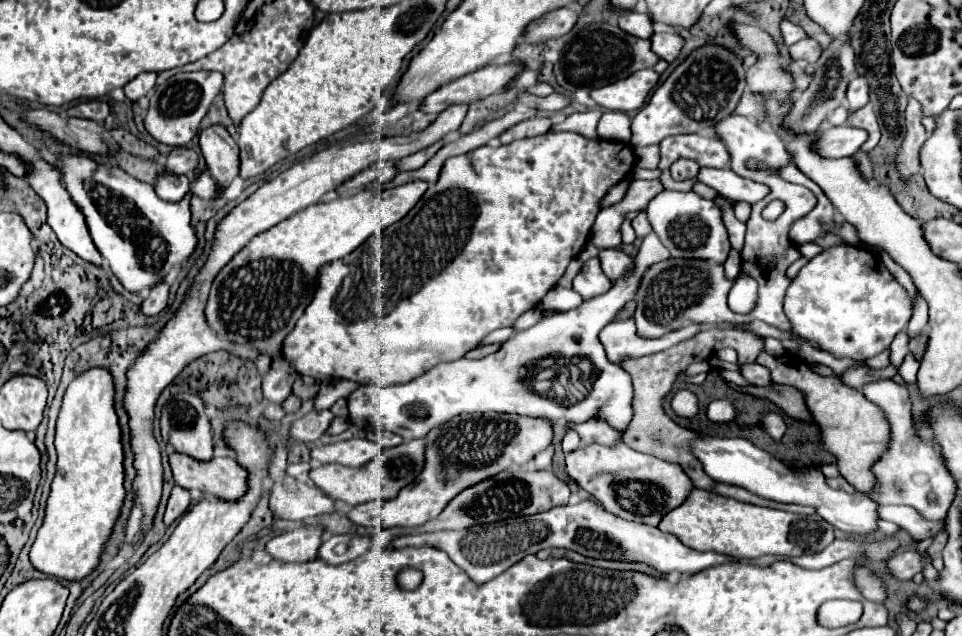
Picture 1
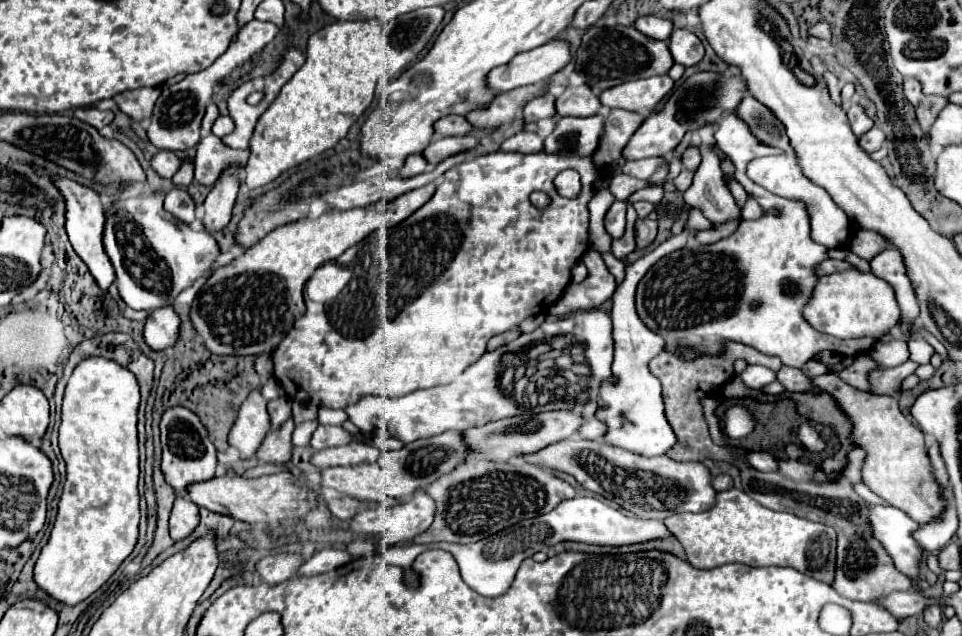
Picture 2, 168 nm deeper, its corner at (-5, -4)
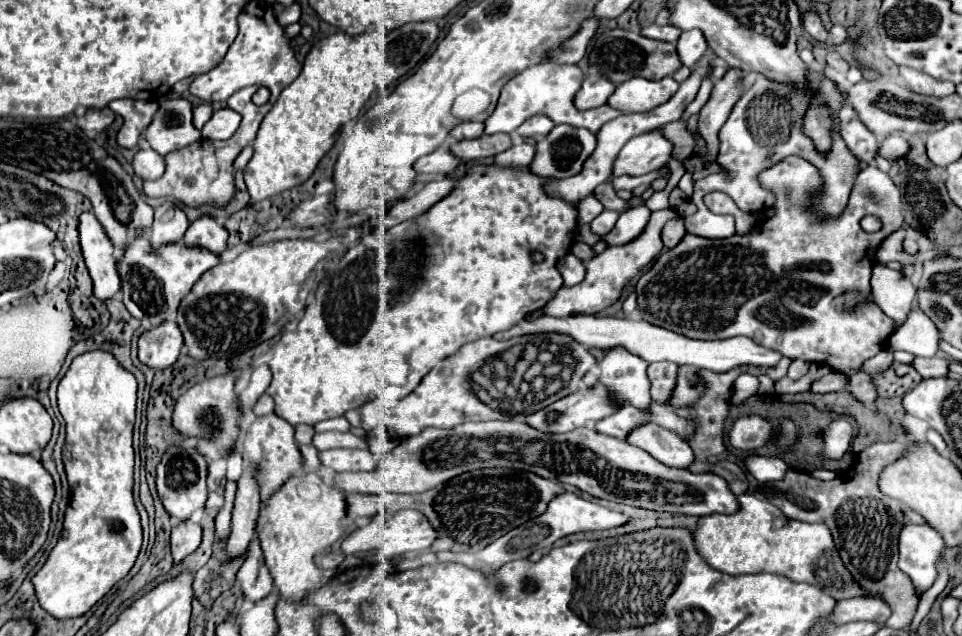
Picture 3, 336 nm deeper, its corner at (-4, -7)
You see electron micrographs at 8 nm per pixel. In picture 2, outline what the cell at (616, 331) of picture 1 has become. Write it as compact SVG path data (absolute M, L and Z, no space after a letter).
M700 209L691 210L685 229L679 236L673 236L659 244L653 252L645 254L637 262L629 264L625 268L625 278L617 286L613 294L613 340L615 340L615 358L611 364L611 372L617 376L617 384L603 384L601 392L597 396L597 412L595 418L601 420L607 426L607 432L603 436L605 444L615 444L617 448L625 448L629 452L637 452L641 456L661 456L665 454L673 444L675 444L675 434L663 414L663 402L661 402L661 384L659 380L649 372L647 364L651 358L655 358L659 352L665 350L665 340L651 332L641 318L637 316L635 310L635 288L639 280L645 276L645 272L663 256L669 252L681 250L687 242L690 228L701 228L708 230L712 228L712 223L703 215Z

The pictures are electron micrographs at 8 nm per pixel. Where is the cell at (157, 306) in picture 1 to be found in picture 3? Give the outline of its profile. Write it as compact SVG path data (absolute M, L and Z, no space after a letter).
M166 321L150 331L144 331L138 339L138 359L150 369L170 367L184 345L182 333L174 321Z

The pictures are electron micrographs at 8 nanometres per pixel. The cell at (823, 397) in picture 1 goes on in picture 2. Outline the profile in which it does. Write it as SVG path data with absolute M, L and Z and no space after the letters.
M831 372L811 378L811 384L831 394L841 412L849 418L853 426L853 444L865 450L861 468L863 484L867 484L887 504L903 510L919 524L925 524L931 518L939 516L943 510L943 492L931 476L931 464L925 452L925 436L899 412L897 400L887 396L873 396L865 390L853 388Z

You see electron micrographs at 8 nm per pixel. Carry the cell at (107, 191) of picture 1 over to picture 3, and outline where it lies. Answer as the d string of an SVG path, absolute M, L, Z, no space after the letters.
M146 237L134 239L128 249L124 251L120 267L120 279L122 279L122 301L126 309L136 319L148 319L152 327L172 319L176 315L176 309L184 295L192 289L192 285L200 279L200 275L208 269L212 269L220 261L218 255L200 249L200 247L186 247L176 243L174 255L160 257Z

